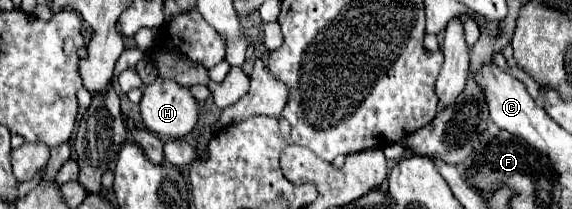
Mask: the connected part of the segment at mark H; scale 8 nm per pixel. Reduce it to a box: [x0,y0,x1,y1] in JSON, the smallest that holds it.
[141,77,199,139]

